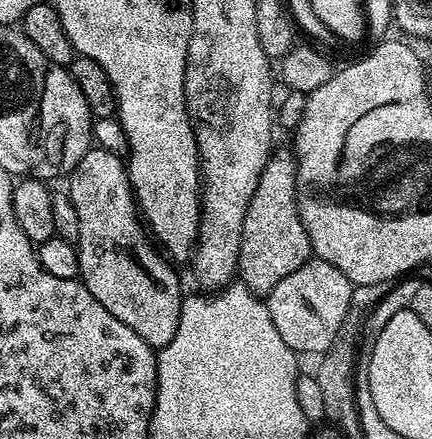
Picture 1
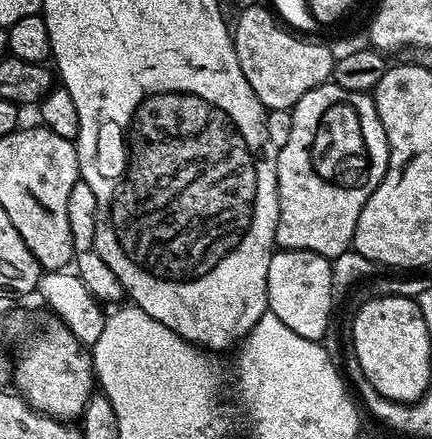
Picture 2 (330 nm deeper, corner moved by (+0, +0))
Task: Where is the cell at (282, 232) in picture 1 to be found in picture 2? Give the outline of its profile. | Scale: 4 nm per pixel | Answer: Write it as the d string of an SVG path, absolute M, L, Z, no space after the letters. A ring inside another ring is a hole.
M331 82L319 84L307 92L291 113L294 130L290 130L290 142L286 142L286 146L278 149L274 156L278 190L276 244L281 249L293 248L335 258L352 248L358 214L362 214L362 206L366 206L370 194L374 194L388 169L386 130L378 118L376 101L369 93L342 90L342 86ZM312 164L328 164L329 180L319 176Z

